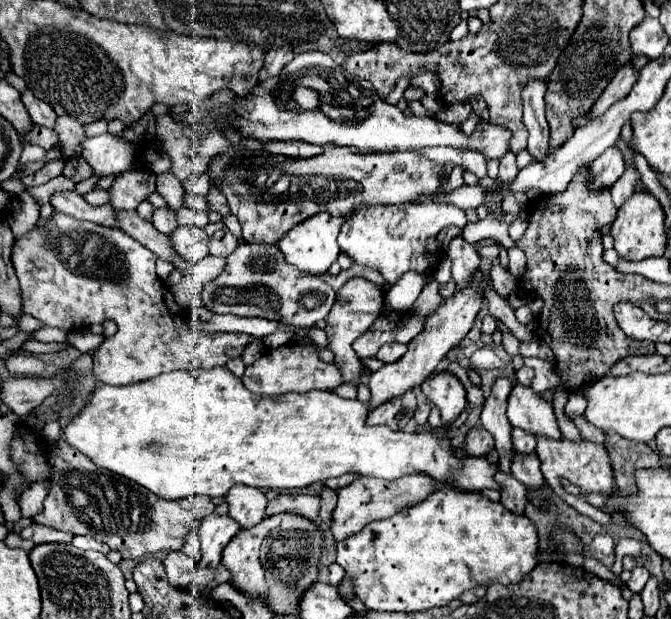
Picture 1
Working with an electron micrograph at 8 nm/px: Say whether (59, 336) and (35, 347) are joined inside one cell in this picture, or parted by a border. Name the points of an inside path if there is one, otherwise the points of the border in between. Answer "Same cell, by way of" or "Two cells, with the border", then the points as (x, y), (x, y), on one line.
Two cells, with the border (30, 339), (44, 343), (68, 343)

